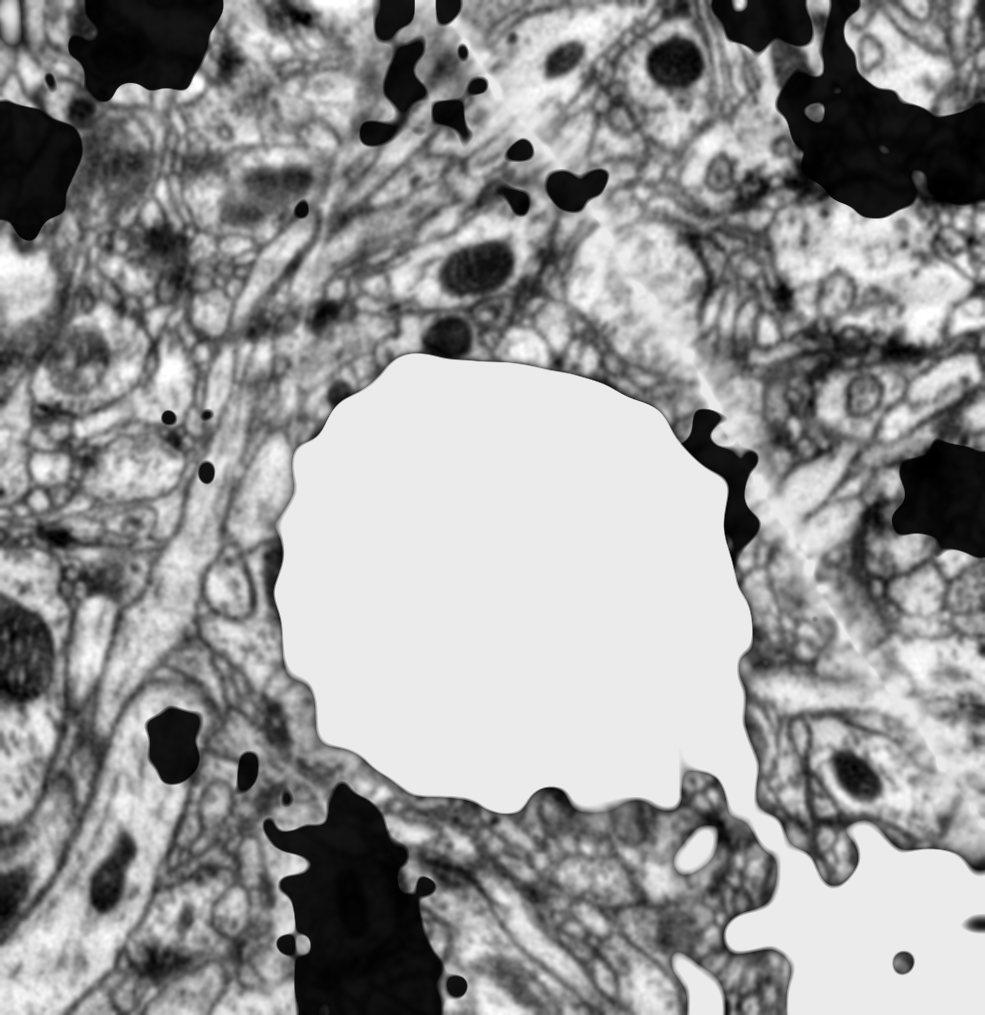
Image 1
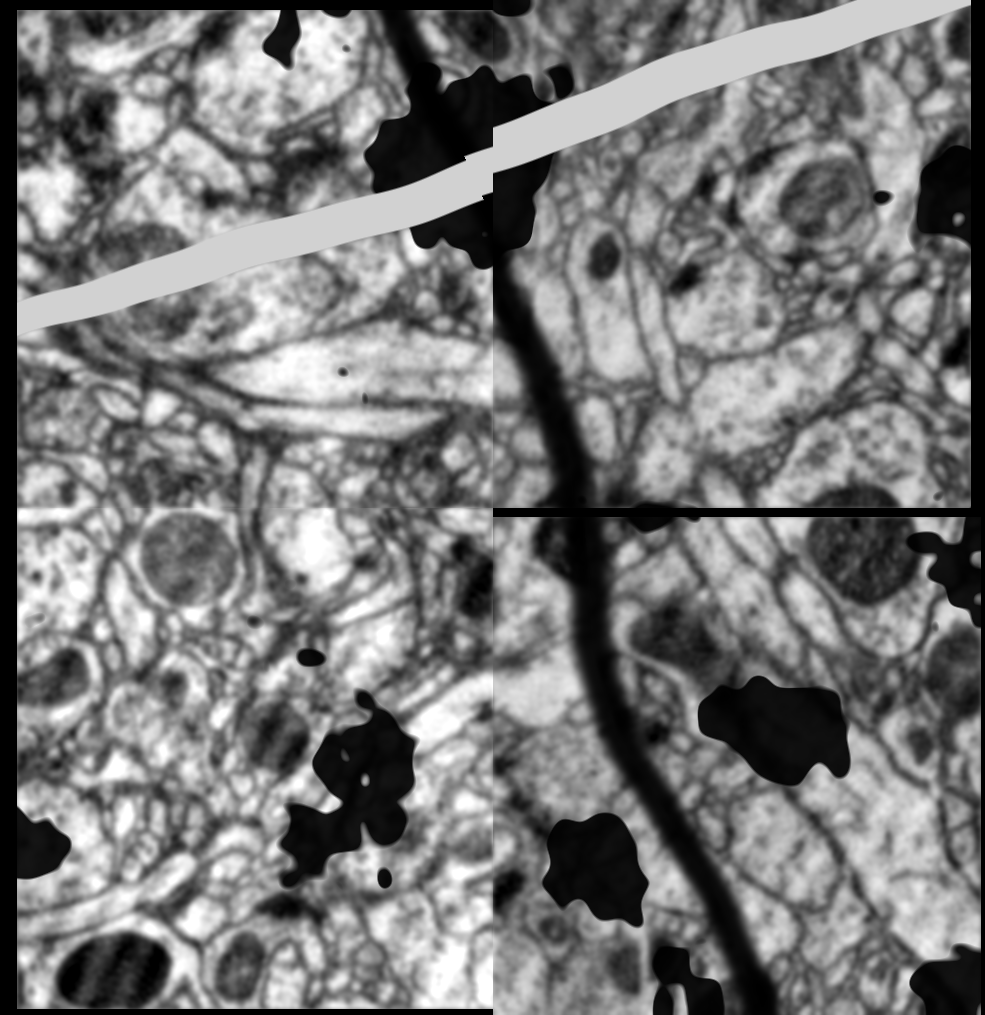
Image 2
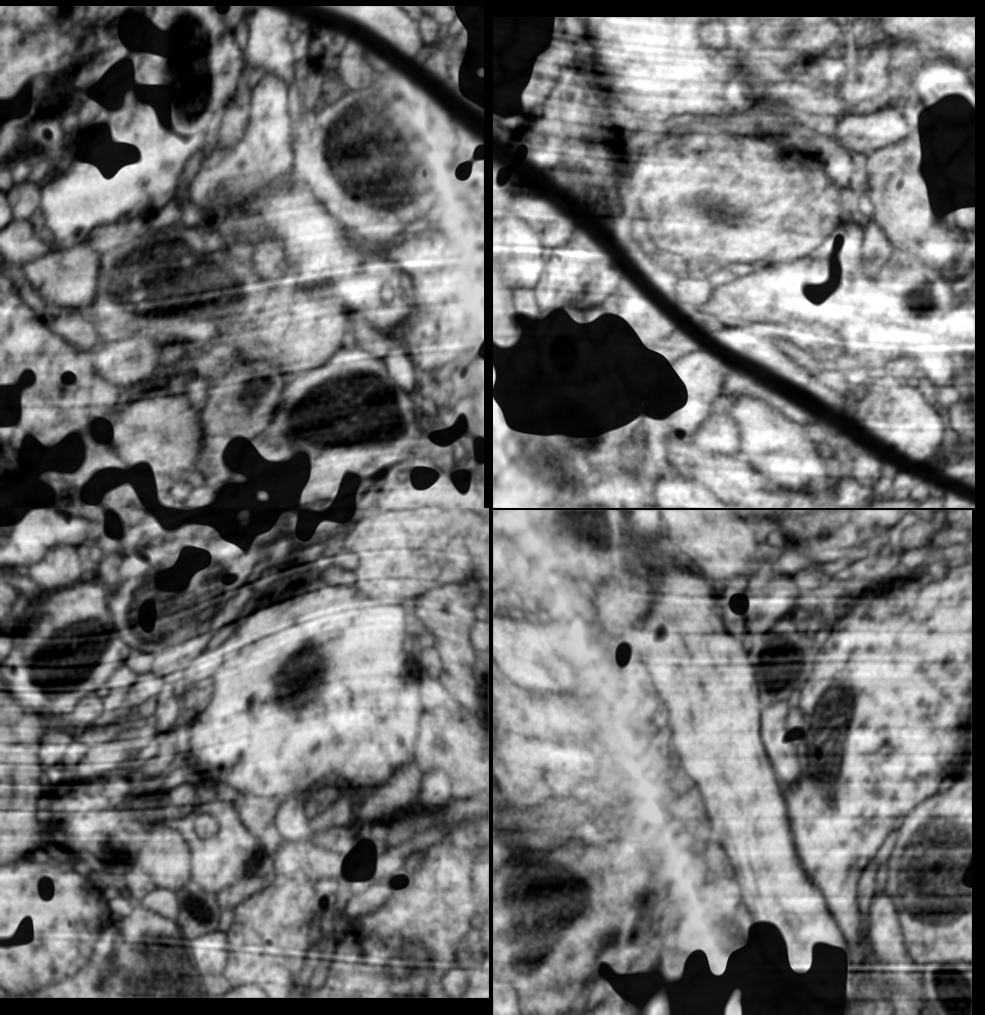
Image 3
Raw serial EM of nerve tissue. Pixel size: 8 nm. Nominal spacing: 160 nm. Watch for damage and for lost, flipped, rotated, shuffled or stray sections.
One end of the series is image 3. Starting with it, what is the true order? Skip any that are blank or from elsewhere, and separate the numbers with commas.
3, 1, 2

